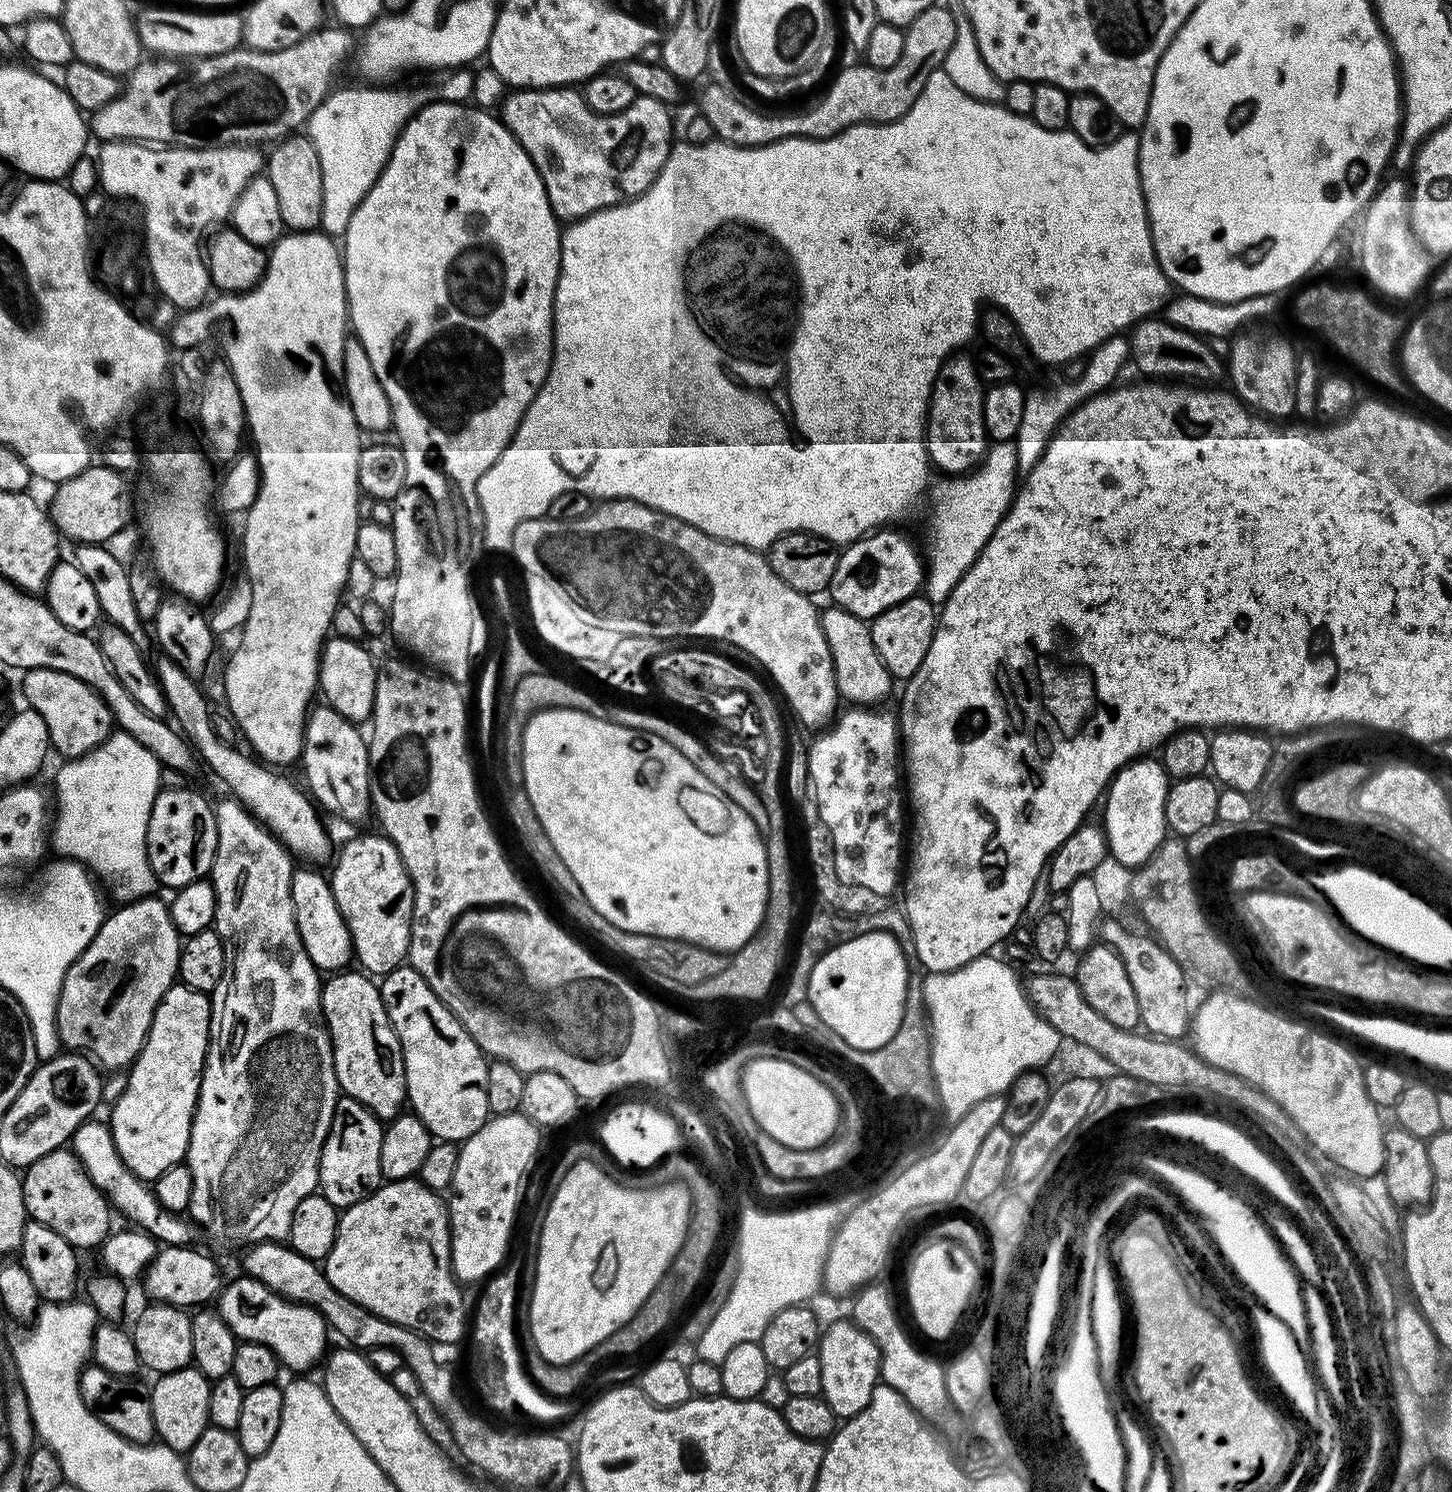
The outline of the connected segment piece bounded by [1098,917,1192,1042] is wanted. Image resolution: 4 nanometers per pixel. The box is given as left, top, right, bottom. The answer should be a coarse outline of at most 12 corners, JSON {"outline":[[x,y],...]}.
{"outline":[[1106,918],[1098,936],[1123,960],[1141,1027],[1176,1042],[1192,1012],[1184,970],[1149,937]]}

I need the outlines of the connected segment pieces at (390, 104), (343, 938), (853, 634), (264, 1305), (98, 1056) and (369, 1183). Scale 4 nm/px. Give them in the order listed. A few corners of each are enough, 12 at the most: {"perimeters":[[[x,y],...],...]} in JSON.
{"perimeters":[[[329,91],[306,121],[320,228],[343,237],[416,92]],[[297,869],[291,898],[307,963],[324,974],[354,956],[331,883]],[[845,608],[820,625],[836,688],[852,706],[892,692],[872,629]],[[248,1276],[218,1314],[237,1339],[264,1344],[304,1374],[328,1346],[324,1316]],[[169,905],[105,915],[70,966],[59,1043],[127,1069],[177,983]],[[340,1098],[320,1158],[319,1195],[338,1210],[382,1183],[385,1129]]]}

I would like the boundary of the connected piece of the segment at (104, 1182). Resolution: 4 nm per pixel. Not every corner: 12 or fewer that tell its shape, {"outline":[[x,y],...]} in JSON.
{"outline":[[85,1122],[70,1148],[92,1183],[164,1246],[188,1246],[189,1221],[120,1161],[105,1125]]}

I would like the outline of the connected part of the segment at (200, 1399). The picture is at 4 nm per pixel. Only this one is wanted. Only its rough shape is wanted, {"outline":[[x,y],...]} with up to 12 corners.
{"outline":[[194,1366],[148,1396],[156,1436],[186,1454],[208,1427],[211,1383]]}

